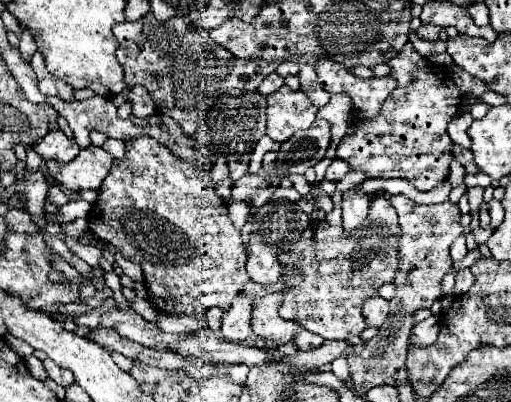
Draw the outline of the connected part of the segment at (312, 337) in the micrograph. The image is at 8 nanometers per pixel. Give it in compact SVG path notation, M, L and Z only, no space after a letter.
M300 328L300 334L298 334L298 340L296 340L296 346L300 348L300 350L314 350L314 348L320 348L322 346L322 338L318 338L316 334L312 334L312 332L308 332L308 330L304 330L304 328Z

